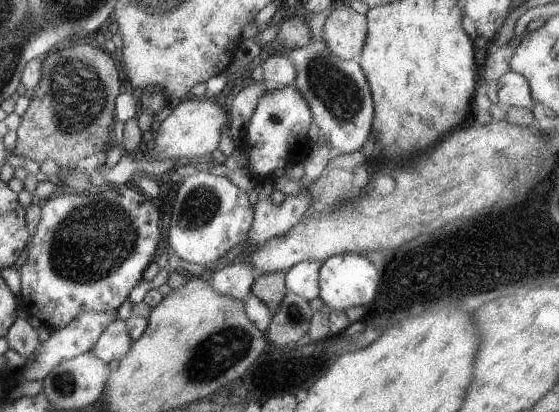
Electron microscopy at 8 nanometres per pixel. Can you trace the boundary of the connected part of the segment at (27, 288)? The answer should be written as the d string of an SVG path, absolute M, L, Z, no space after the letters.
M123 184L118 186L108 186L103 193L97 195L60 195L55 199L42 201L40 208L42 209L42 218L37 227L37 232L28 243L29 256L24 265L20 267L21 272L21 291L19 298L22 307L28 311L33 317L38 317L44 326L49 329L64 328L70 321L73 321L80 313L83 312L104 312L117 310L118 307L127 301L129 292L139 284L143 277L145 268L155 261L155 253L157 253L157 244L161 241L161 229L159 229L159 211L151 202L150 198L143 196L141 191L131 184Z

